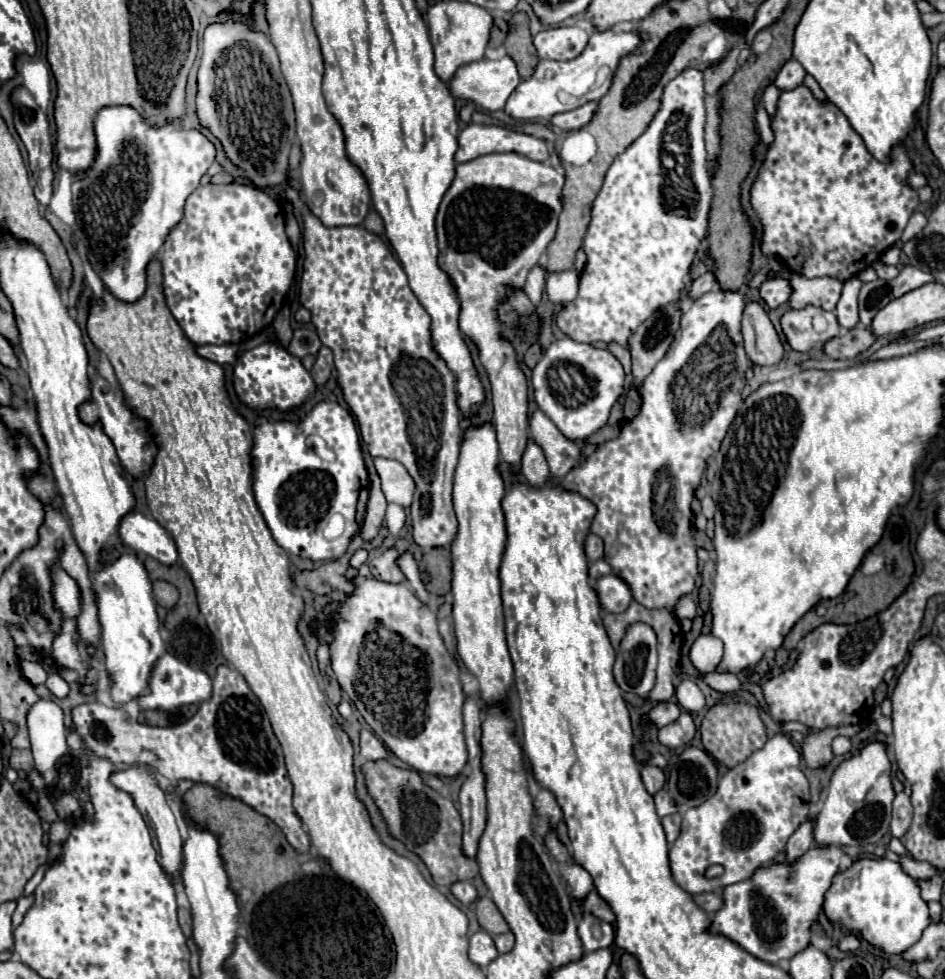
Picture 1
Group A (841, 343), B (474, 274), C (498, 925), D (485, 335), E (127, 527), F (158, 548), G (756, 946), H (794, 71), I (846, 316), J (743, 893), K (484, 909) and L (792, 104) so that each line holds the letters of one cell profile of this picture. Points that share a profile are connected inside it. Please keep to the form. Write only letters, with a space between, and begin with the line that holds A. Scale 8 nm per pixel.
A
B D
C K
E F
G J
H
I
L

